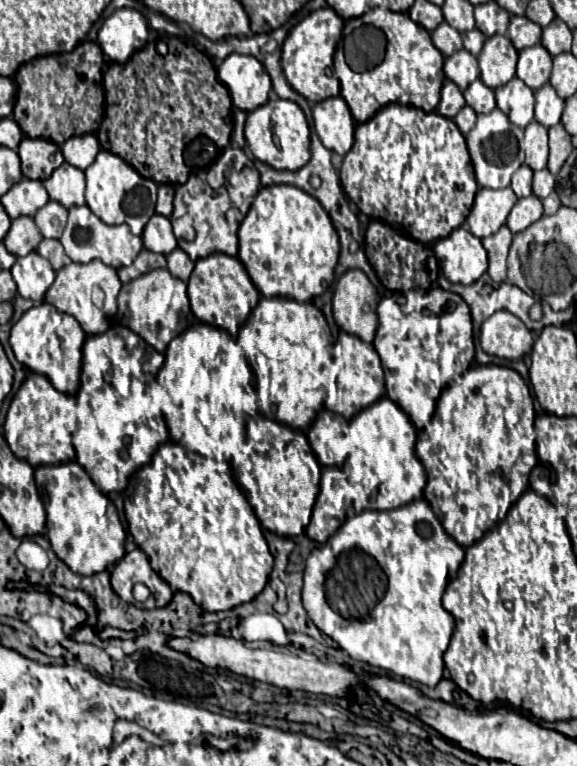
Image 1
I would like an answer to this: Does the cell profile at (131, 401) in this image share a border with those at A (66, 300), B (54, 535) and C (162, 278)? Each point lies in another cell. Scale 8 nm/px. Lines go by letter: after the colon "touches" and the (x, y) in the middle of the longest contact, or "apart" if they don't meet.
A: touches (100, 333)
B: touches (93, 481)
C: touches (141, 337)

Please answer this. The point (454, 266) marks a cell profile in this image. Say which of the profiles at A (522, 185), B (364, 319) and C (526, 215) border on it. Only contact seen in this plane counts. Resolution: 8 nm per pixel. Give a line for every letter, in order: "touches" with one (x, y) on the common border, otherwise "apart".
A: apart
B: apart
C: apart

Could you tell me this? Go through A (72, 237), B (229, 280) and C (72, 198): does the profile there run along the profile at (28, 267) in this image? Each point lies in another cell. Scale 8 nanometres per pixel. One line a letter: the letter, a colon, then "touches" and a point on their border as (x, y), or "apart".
A: apart
B: apart
C: apart

